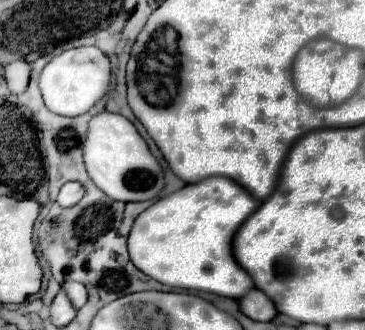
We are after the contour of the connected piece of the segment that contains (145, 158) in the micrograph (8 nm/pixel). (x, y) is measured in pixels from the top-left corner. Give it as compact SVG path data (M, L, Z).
M109 111L95 115L89 123L89 135L85 141L85 167L99 189L103 189L111 199L123 203L155 199L165 185L165 173L135 125L123 115Z

